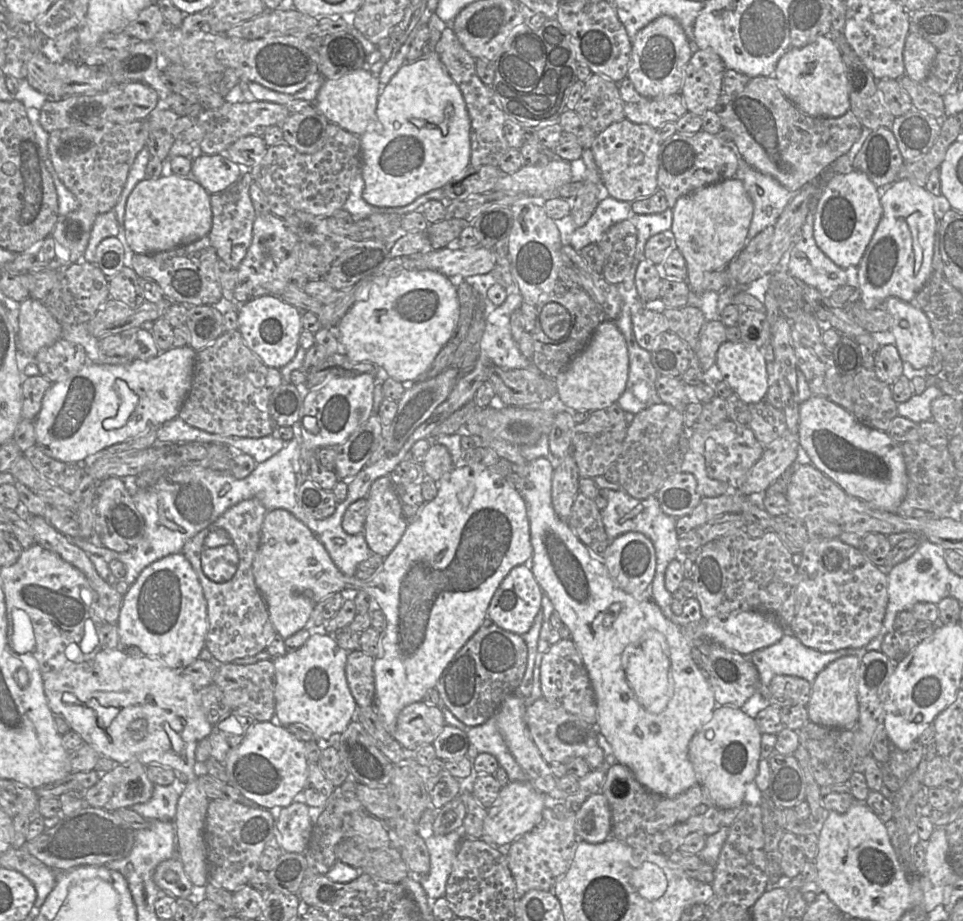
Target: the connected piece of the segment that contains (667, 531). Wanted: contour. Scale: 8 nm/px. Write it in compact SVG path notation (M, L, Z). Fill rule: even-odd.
M607 490L608 503L602 511L604 527L609 539L612 540L626 532L639 532L648 537L654 545L656 553L655 576L650 588L650 598L660 608L663 615L670 621L678 625L684 625L689 621L684 616L676 616L672 611L672 594L665 587L665 574L669 563L682 558L678 554L679 535L676 531L676 519L666 515L660 508L656 495L646 499L638 500L630 496L624 490Z

